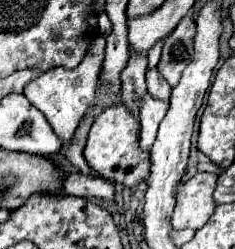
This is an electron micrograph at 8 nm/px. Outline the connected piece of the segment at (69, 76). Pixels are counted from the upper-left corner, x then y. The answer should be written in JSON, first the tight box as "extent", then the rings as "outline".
{"extent":[26,36,104,144],"outline":[[[98,36],[90,46],[90,52],[84,56],[82,64],[72,70],[66,68],[52,68],[42,72],[32,84],[26,86],[26,98],[48,118],[52,130],[58,134],[62,144],[70,144],[70,136],[74,136],[82,116],[86,116],[86,108],[94,104],[94,92],[98,92],[98,72],[102,72],[102,56],[104,56],[104,36]]]}

